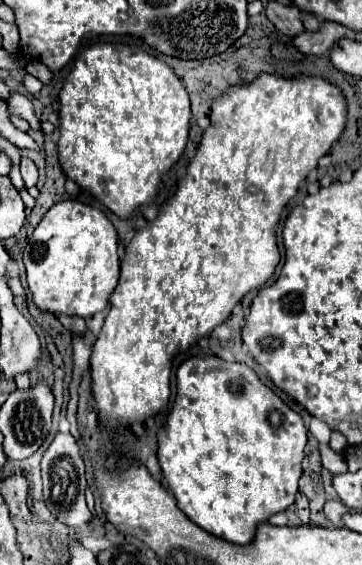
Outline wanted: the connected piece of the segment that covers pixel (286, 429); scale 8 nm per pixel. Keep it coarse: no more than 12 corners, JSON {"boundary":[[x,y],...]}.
{"boundary":[[243,363],[177,369],[159,465],[249,545],[293,505],[307,429]]}

